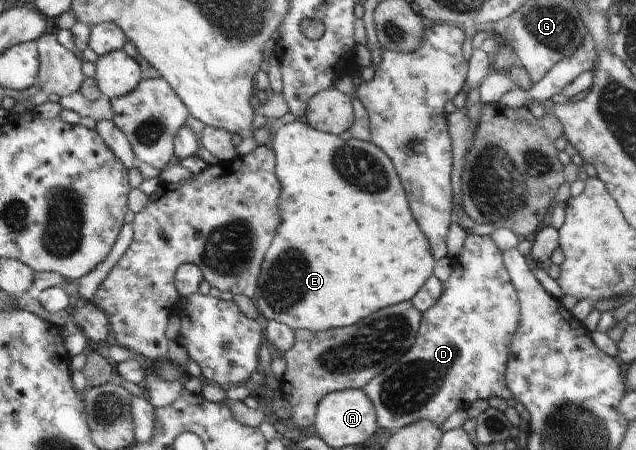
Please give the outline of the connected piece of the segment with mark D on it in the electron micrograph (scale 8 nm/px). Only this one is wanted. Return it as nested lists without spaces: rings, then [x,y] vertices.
[[[468,234],[461,254],[453,259],[452,270],[448,281],[443,283],[443,293],[438,302],[422,313],[420,332],[413,348],[361,390],[373,403],[377,425],[382,429],[394,432],[418,421],[428,421],[441,427],[454,417],[454,413],[458,413],[458,409],[474,409],[482,399],[513,398],[506,382],[506,367],[512,359],[510,345],[513,344],[513,334],[520,324],[520,303],[504,259],[488,236]]]

